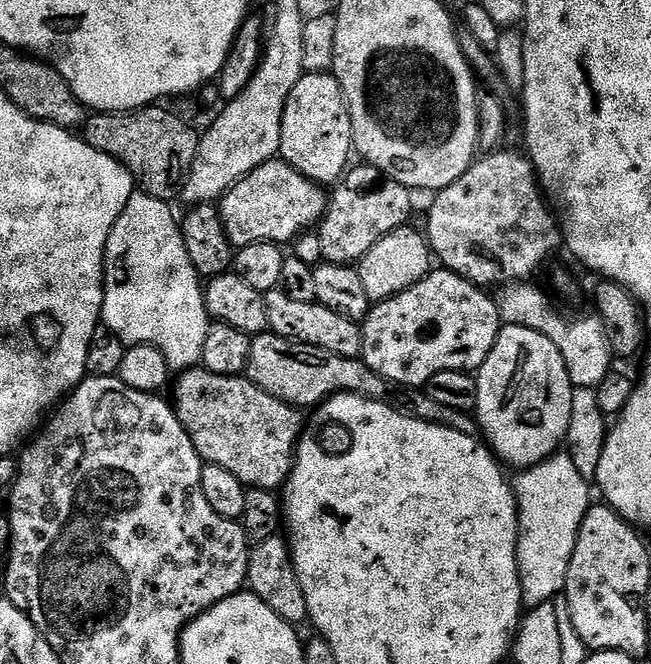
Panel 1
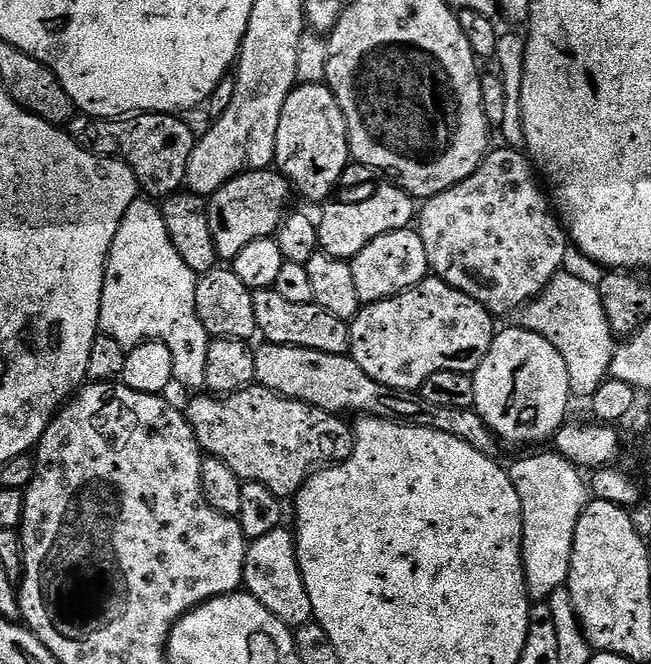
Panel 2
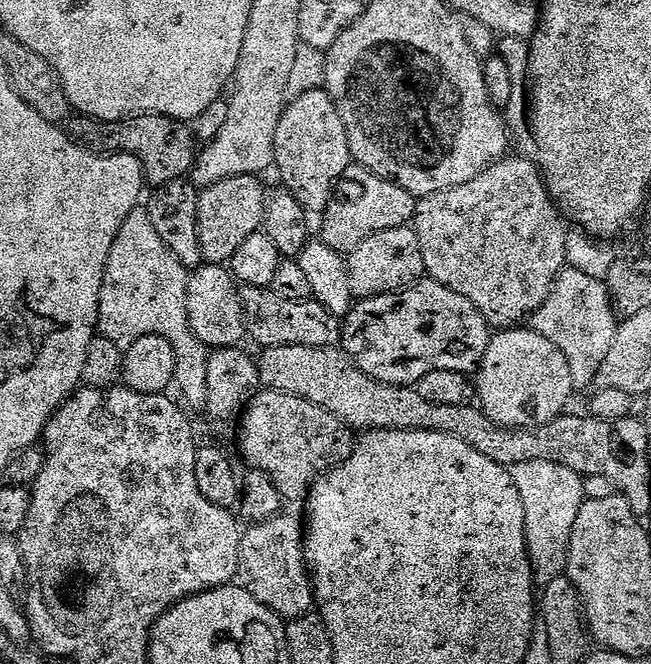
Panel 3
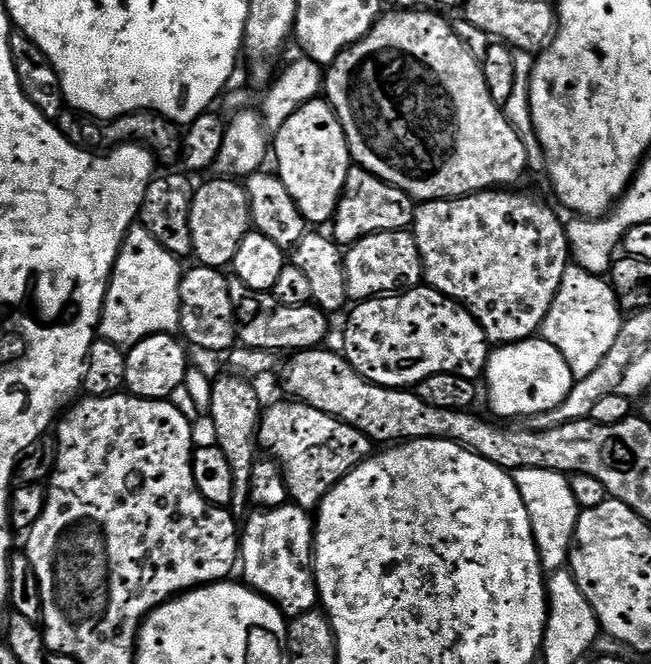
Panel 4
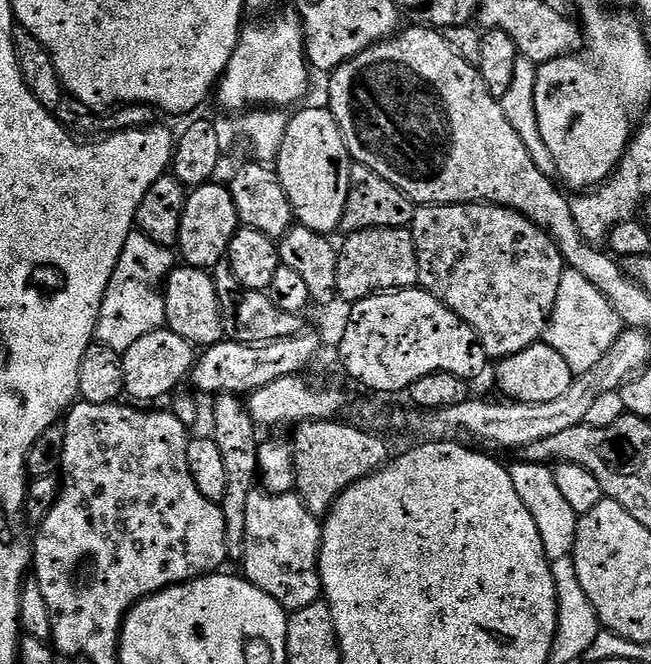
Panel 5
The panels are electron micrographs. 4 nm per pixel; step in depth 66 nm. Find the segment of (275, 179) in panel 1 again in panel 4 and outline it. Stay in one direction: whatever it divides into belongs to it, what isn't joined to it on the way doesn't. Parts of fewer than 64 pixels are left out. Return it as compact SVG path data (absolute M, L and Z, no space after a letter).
M215 178L196 188L190 206L192 256L201 268L227 269L238 250L238 242L250 231L248 189L232 178Z

